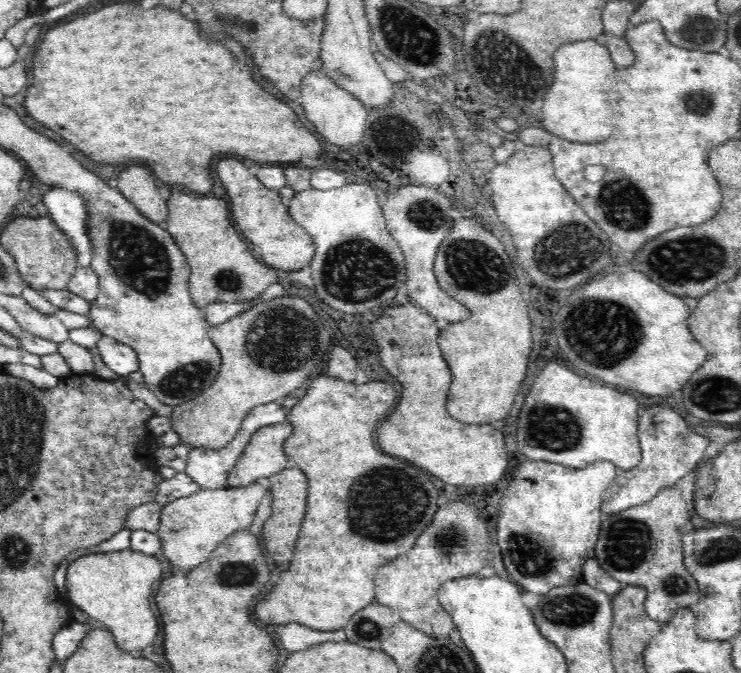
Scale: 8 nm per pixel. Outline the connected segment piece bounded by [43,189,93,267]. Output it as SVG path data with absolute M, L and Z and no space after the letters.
M50 189L48 194L44 194L43 204L48 210L47 216L64 233L74 249L77 264L89 266L93 253L87 235L86 203L74 192Z

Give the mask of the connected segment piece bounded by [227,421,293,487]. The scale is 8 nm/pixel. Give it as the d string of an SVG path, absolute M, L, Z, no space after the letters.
M290 421L259 427L245 446L244 454L242 454L240 460L238 460L234 468L230 471L230 474L228 474L227 486L248 486L256 483L258 478L268 478L269 476L288 468L291 463L286 457L284 442L286 442L286 439L292 432L293 426Z

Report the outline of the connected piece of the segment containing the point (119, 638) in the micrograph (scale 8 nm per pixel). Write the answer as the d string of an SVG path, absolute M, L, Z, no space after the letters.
M129 548L120 552L107 552L106 554L84 551L79 553L74 562L68 565L65 590L70 602L78 610L86 612L89 618L104 622L106 630L112 633L114 642L120 650L134 652L134 650L142 650L142 648L150 646L156 638L158 624L156 624L154 614L150 611L150 596L154 595L157 587L154 582L160 580L160 576L162 576L162 568L160 561L154 555L134 552Z

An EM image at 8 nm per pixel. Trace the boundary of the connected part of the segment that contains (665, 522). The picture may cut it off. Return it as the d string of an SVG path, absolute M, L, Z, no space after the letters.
M675 487L663 488L656 498L643 505L630 507L602 518L598 540L594 546L594 557L602 570L624 585L636 585L646 589L644 601L645 613L652 620L664 624L674 614L675 610L693 607L699 601L699 586L697 580L686 570L683 563L682 537L685 533L684 524L690 522L688 502L682 498L682 492Z

